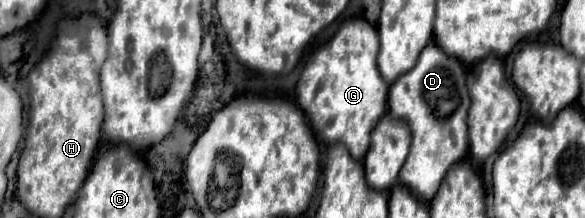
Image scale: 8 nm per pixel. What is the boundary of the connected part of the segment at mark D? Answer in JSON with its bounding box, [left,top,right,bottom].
[388,42,470,202]

